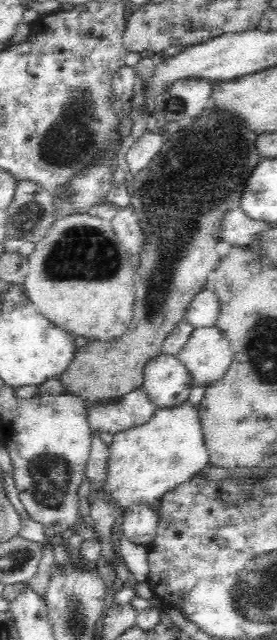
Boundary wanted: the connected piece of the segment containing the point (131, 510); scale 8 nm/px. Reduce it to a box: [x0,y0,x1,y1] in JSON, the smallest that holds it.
[121,502,159,546]

